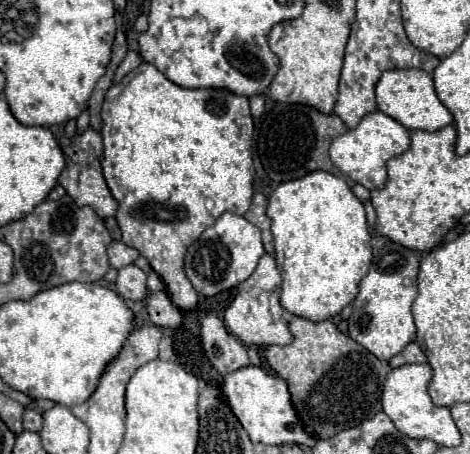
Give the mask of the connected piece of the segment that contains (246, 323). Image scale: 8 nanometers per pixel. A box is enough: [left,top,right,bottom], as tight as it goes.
[224,255,292,347]

